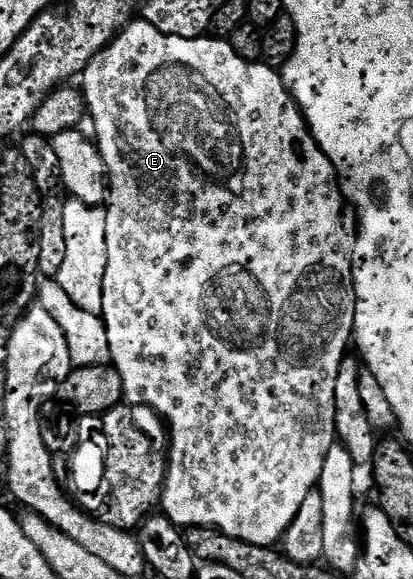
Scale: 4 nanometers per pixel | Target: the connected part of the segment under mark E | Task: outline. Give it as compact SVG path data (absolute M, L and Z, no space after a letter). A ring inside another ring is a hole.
M142 17L128 24L119 35L113 39L105 51L94 56L88 68L82 73L82 92L87 103L87 114L90 121L96 126L94 142L100 151L104 162L104 174L108 177L108 193L106 196L106 277L102 295L103 321L106 325L108 340L110 341L110 363L122 377L124 385L124 399L134 407L151 407L157 415L166 420L170 432L170 450L168 453L168 475L164 479L164 493L162 496L162 511L168 516L171 523L181 529L193 527L215 527L216 530L232 535L235 539L250 541L254 545L271 547L279 544L284 538L286 529L296 517L298 509L302 509L302 501L311 491L317 490L322 473L322 461L326 461L326 453L330 453L332 446L337 443L336 414L334 413L334 385L338 381L338 369L342 361L349 354L348 343L354 339L354 313L356 312L356 294L354 293L354 277L352 276L352 243L350 231L344 228L344 211L346 200L340 190L334 165L322 153L322 149L314 141L312 132L308 130L308 122L300 112L300 106L292 98L292 92L286 89L281 72L275 67L269 67L261 61L251 63L238 53L234 53L231 42L220 37L201 37L187 39L174 37L154 29Z

